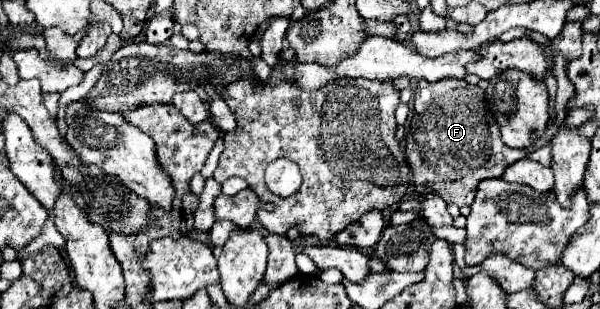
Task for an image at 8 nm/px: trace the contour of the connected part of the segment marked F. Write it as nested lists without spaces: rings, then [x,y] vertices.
[[[443,79],[437,83],[417,83],[413,119],[405,137],[405,155],[419,197],[431,193],[445,203],[465,207],[473,203],[479,181],[501,177],[509,165],[525,157],[525,151],[511,149],[501,141],[499,125],[479,85],[469,85],[463,79]]]

